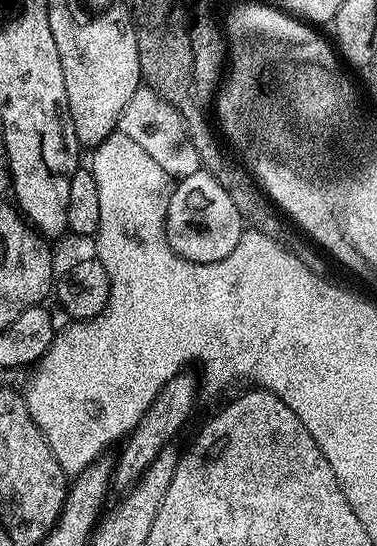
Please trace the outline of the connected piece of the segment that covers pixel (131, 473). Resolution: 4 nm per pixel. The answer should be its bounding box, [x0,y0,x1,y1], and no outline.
[114,371,198,491]

